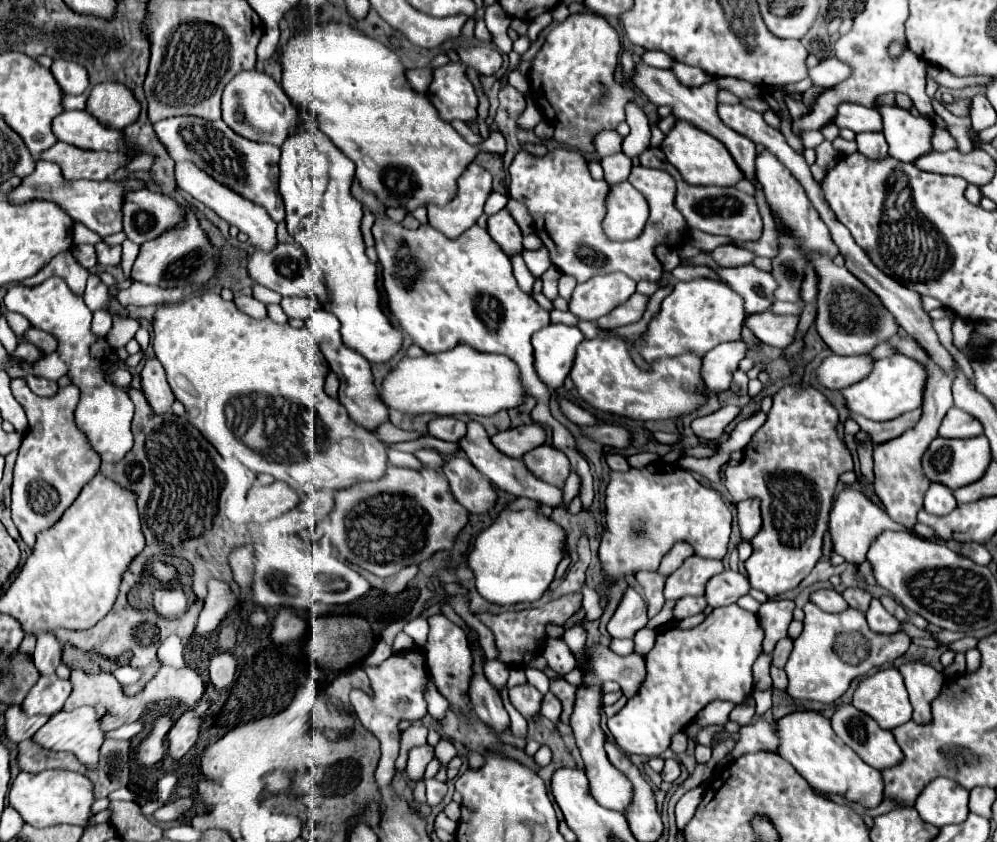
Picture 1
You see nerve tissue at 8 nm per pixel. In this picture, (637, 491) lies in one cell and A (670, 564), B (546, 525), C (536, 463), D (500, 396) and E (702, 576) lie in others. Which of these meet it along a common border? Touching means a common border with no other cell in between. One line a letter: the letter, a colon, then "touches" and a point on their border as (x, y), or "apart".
A: touches (672, 548)
B: apart
C: apart
D: apart
E: touches (706, 557)

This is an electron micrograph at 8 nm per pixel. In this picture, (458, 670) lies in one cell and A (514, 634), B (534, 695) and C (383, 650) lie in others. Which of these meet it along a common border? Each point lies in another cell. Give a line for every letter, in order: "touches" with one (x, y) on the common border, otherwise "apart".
A: apart
B: apart
C: apart

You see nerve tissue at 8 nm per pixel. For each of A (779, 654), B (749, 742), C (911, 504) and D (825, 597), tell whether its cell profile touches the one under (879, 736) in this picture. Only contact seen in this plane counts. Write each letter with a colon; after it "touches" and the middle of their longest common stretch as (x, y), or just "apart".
A: apart
B: apart
C: apart
D: apart

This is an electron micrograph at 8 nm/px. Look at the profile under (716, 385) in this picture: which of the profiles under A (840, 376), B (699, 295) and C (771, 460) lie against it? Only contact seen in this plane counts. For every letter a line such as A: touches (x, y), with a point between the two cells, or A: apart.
A: apart
B: touches (720, 343)
C: apart

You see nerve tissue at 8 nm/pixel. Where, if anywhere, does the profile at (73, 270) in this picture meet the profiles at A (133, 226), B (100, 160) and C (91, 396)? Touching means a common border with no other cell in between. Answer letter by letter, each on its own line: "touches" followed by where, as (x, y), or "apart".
A: apart
B: apart
C: touches (52, 276)

